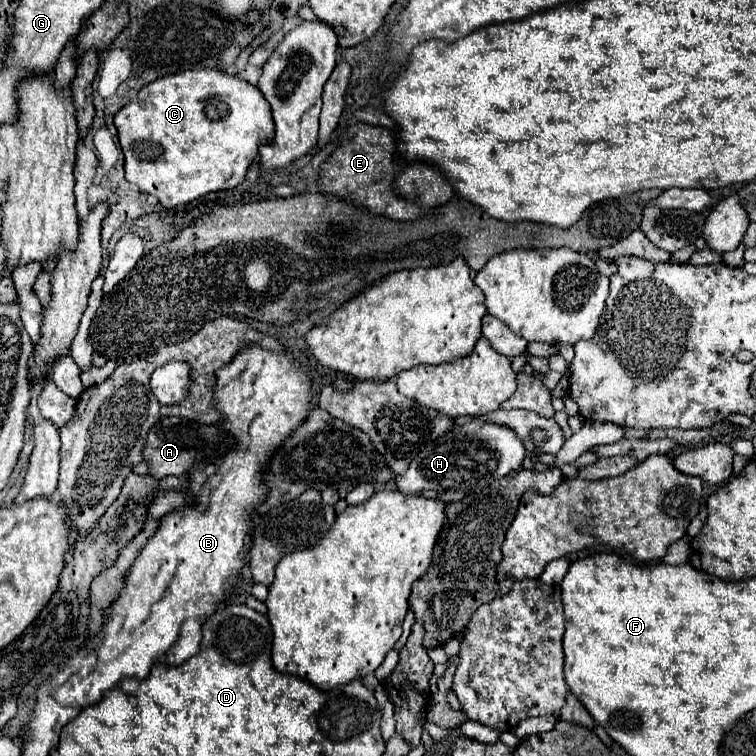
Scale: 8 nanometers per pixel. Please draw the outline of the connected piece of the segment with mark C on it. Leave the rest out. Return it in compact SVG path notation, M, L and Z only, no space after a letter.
M213 68L169 74L143 86L137 100L115 114L115 126L125 154L125 178L141 192L153 194L163 208L189 204L209 192L239 186L257 156L259 146L273 140L271 108L267 100L263 100L259 88Z

